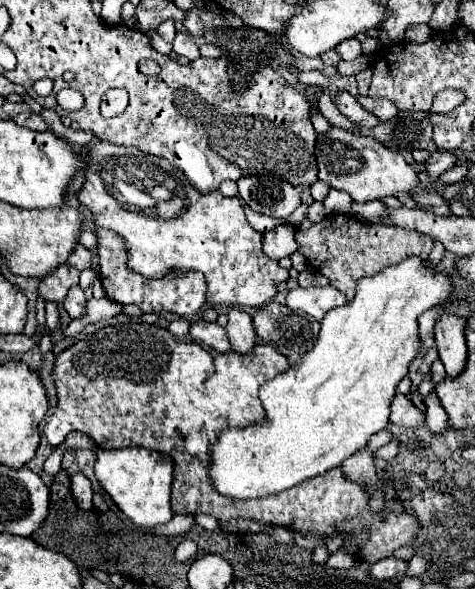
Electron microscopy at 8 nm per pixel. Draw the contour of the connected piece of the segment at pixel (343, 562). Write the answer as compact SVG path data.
M338 549L336 553L332 553L326 561L328 567L334 567L334 569L348 569L356 563L356 557L350 555L346 549Z

